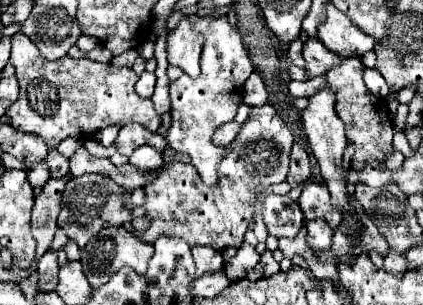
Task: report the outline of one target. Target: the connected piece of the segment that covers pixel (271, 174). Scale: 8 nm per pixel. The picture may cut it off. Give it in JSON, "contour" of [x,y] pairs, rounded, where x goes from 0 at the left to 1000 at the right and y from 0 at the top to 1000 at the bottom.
{"contour":[[[626,338],[617,351],[593,351],[584,397],[570,410],[560,449],[537,482],[537,508],[513,548],[513,607],[485,607],[452,534],[400,534],[390,561],[376,561],[362,600],[343,607],[348,659],[338,679],[362,725],[329,777],[362,797],[376,770],[418,770],[452,810],[489,803],[513,823],[565,810],[579,757],[603,744],[598,672],[608,659],[608,626],[622,633],[636,607],[674,593],[688,482],[693,443],[645,344]]]}

